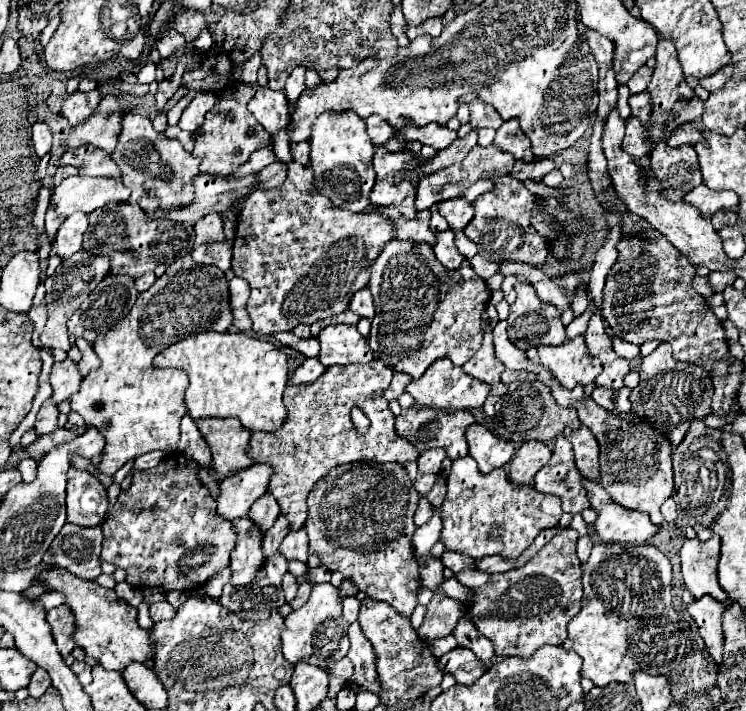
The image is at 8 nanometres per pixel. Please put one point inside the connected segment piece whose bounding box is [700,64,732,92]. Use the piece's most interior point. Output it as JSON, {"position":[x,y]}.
{"position":[712,83]}

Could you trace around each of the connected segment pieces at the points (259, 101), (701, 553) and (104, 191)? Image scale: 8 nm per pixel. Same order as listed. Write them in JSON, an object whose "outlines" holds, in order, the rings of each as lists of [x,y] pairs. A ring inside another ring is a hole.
{"outlines":[[[[268,86],[258,88],[258,92],[248,104],[248,110],[256,118],[256,122],[262,124],[264,130],[270,134],[280,132],[290,122],[290,106],[286,94],[270,90]]],[[[718,536],[710,538],[708,542],[700,542],[698,538],[686,540],[682,550],[680,550],[680,558],[682,558],[684,584],[696,598],[702,598],[702,596],[708,594],[708,596],[712,596],[712,598],[716,598],[720,602],[728,600],[728,594],[718,584],[718,558],[720,558],[720,538]]],[[[70,176],[52,190],[52,204],[56,212],[64,216],[78,210],[90,214],[112,200],[126,202],[128,198],[130,190],[122,180],[108,176]]]]}

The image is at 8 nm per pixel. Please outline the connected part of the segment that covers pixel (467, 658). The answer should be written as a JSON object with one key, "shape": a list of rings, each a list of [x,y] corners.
{"shape":[[[460,646],[440,656],[438,668],[444,674],[452,674],[456,684],[464,684],[464,686],[474,684],[486,672],[486,668],[480,668],[480,664],[476,664],[476,656],[472,656],[468,648],[460,648]]]}

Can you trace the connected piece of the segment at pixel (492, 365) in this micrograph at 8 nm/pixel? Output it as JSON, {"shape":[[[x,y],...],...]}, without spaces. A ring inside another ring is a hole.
{"shape":[[[490,332],[484,336],[484,342],[482,342],[480,350],[462,368],[464,368],[466,374],[470,374],[472,378],[478,378],[478,380],[490,384],[492,388],[498,384],[498,394],[496,394],[498,398],[502,394],[506,394],[506,386],[500,380],[500,374],[504,372],[504,364],[500,364],[500,360],[494,354],[492,334]]]}

